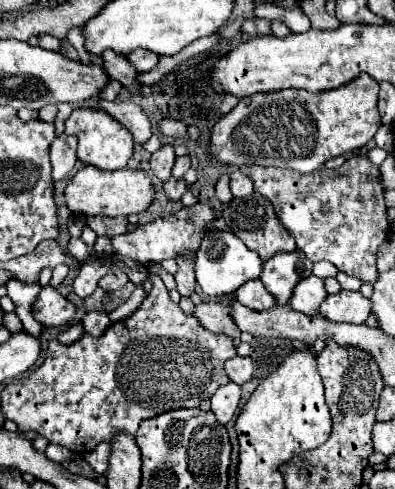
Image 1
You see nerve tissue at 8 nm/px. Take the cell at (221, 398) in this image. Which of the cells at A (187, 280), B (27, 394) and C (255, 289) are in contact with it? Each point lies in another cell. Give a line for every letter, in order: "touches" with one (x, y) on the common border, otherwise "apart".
A: apart
B: touches (219, 389)
C: apart

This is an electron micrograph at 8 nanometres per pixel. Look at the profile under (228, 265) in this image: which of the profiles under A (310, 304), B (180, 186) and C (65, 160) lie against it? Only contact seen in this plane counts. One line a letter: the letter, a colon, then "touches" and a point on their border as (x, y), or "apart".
A: apart
B: apart
C: apart

